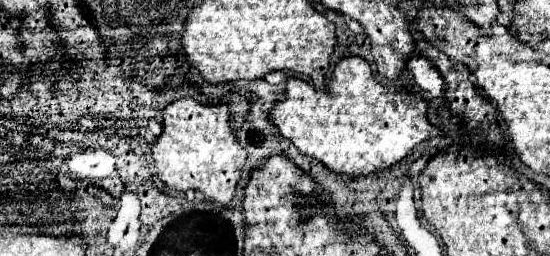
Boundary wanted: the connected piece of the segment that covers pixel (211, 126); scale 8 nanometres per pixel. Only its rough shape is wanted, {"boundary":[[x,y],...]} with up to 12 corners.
{"boundary":[[180,98],[153,144],[161,182],[229,204],[245,150],[229,108]]}

